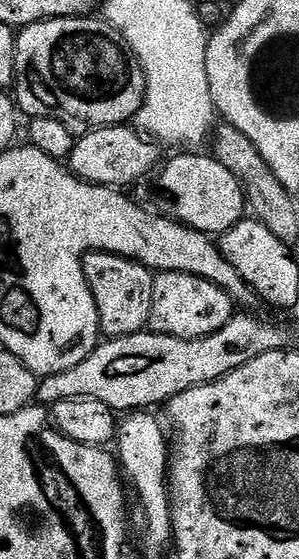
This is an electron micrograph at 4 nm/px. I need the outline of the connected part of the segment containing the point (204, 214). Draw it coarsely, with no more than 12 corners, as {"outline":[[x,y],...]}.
{"outline":[[175,153],[151,187],[158,214],[218,237],[247,196],[214,154]]}

